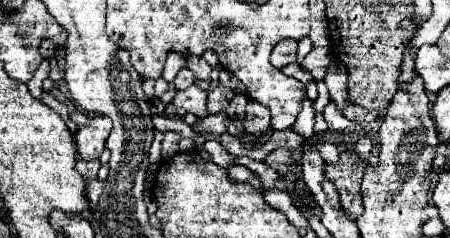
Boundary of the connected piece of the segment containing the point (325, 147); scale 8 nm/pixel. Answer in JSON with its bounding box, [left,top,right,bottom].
[318,143,338,165]

